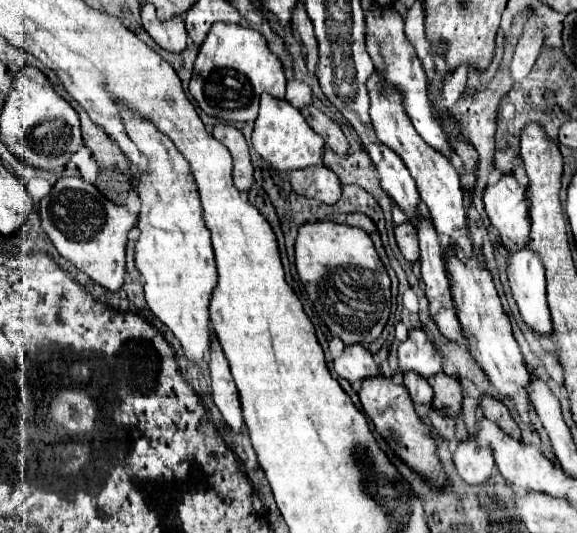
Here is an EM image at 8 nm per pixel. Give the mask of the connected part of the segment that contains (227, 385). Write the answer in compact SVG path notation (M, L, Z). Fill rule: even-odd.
M217 339L211 341L209 371L211 371L213 401L215 401L217 409L221 411L229 429L235 435L243 435L245 423L243 423L243 413L241 413L241 405L239 405L239 393L237 393L237 387L235 387L233 377L229 373L229 363L225 361L221 347L217 345Z

